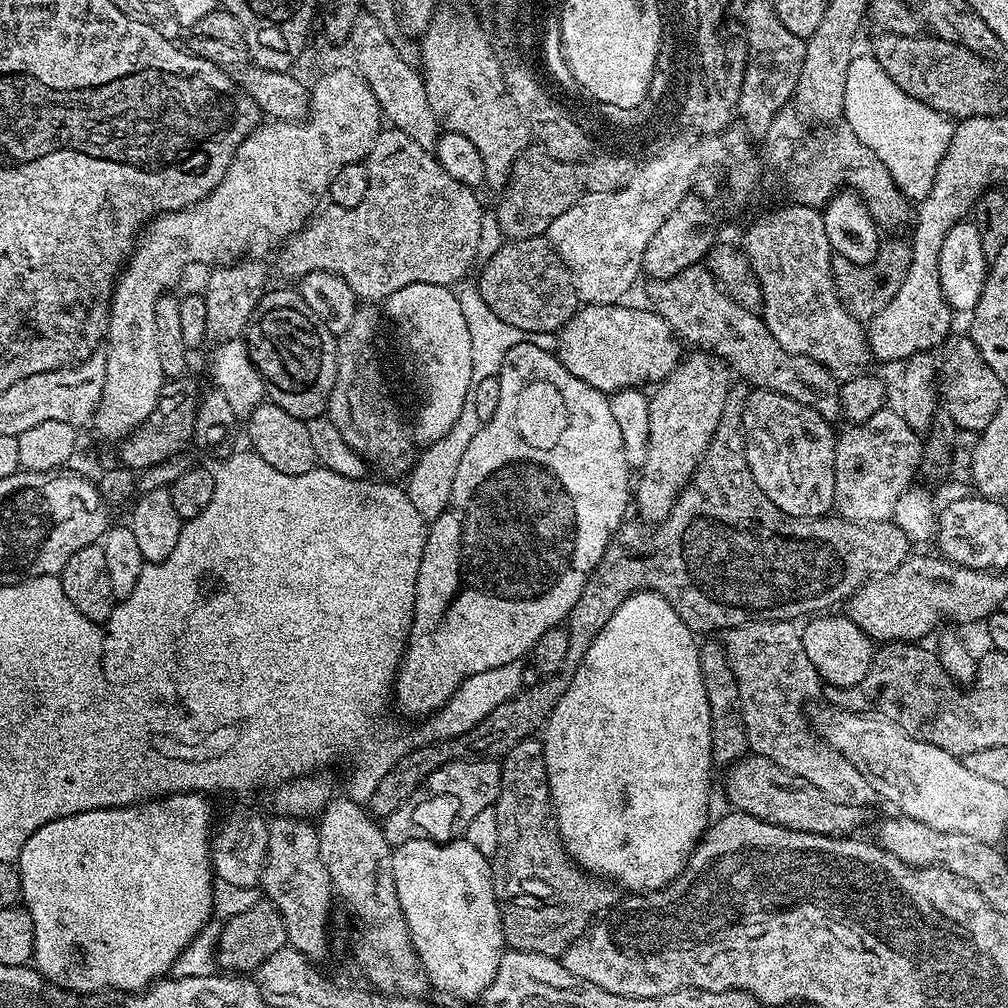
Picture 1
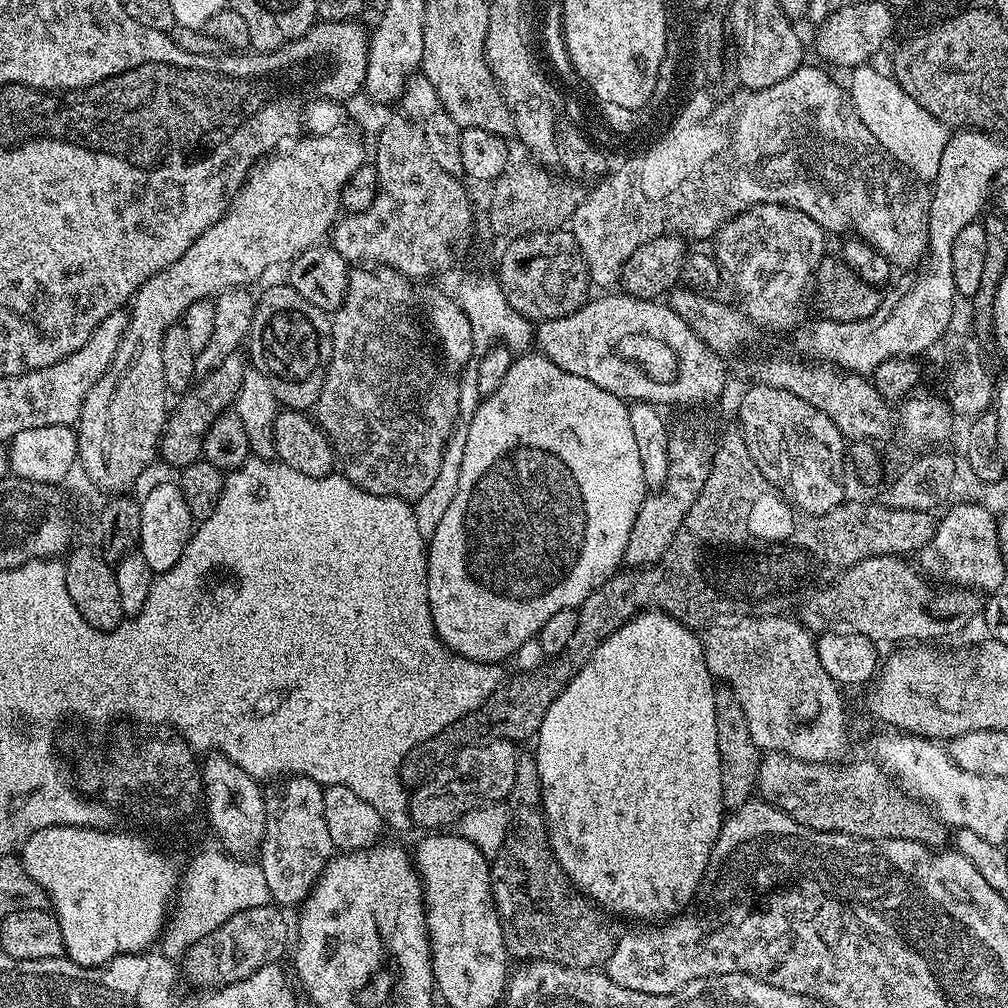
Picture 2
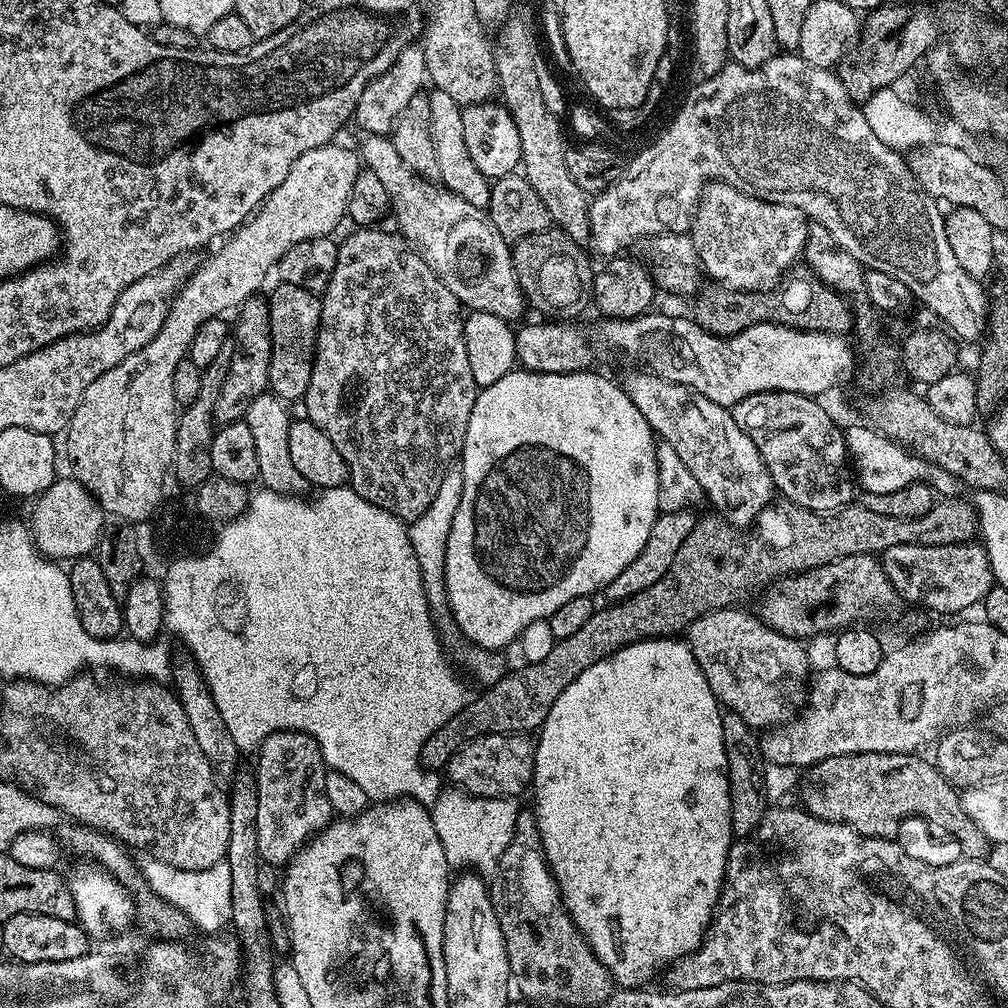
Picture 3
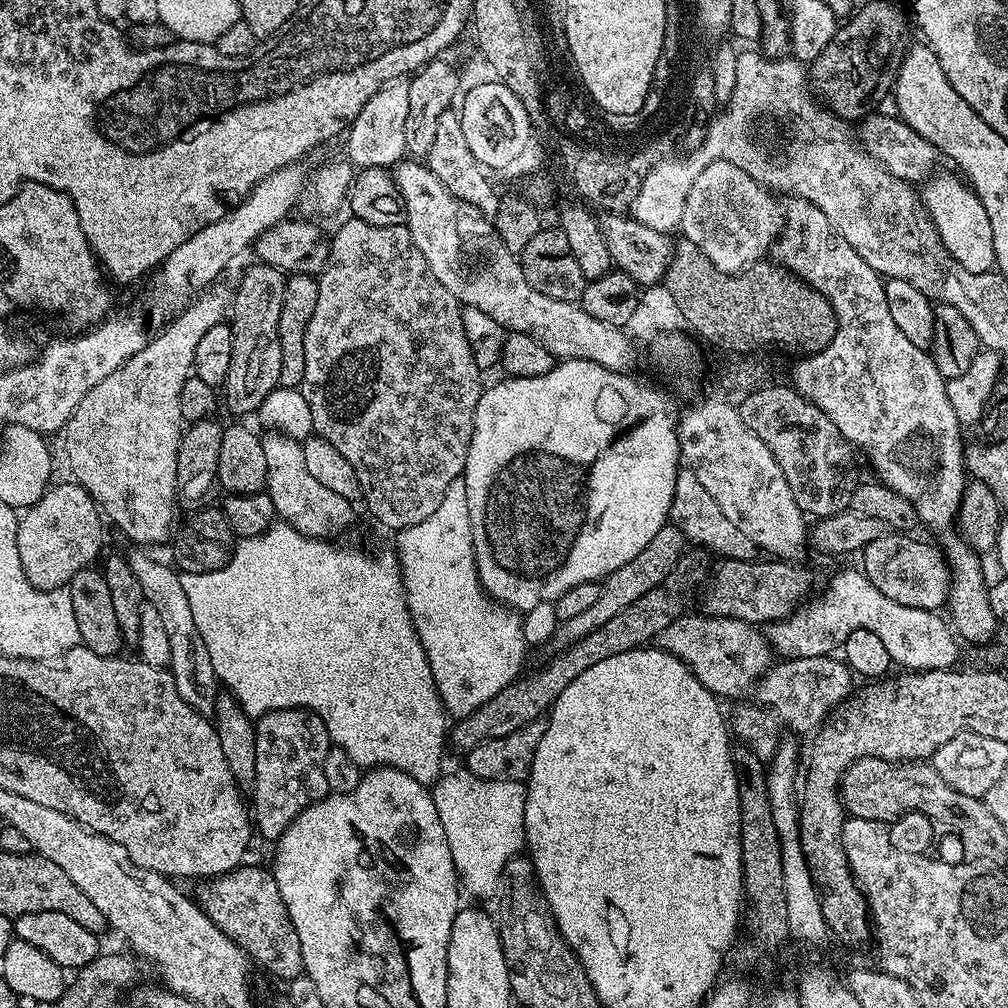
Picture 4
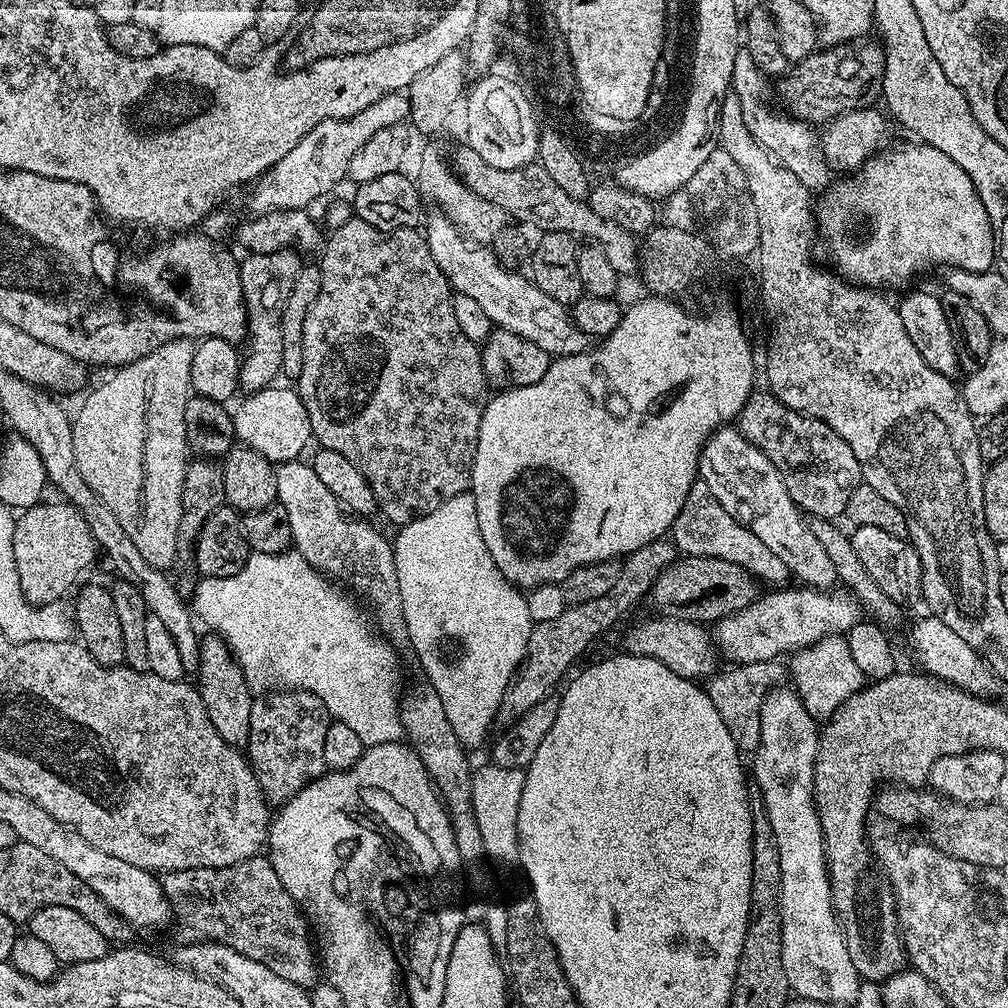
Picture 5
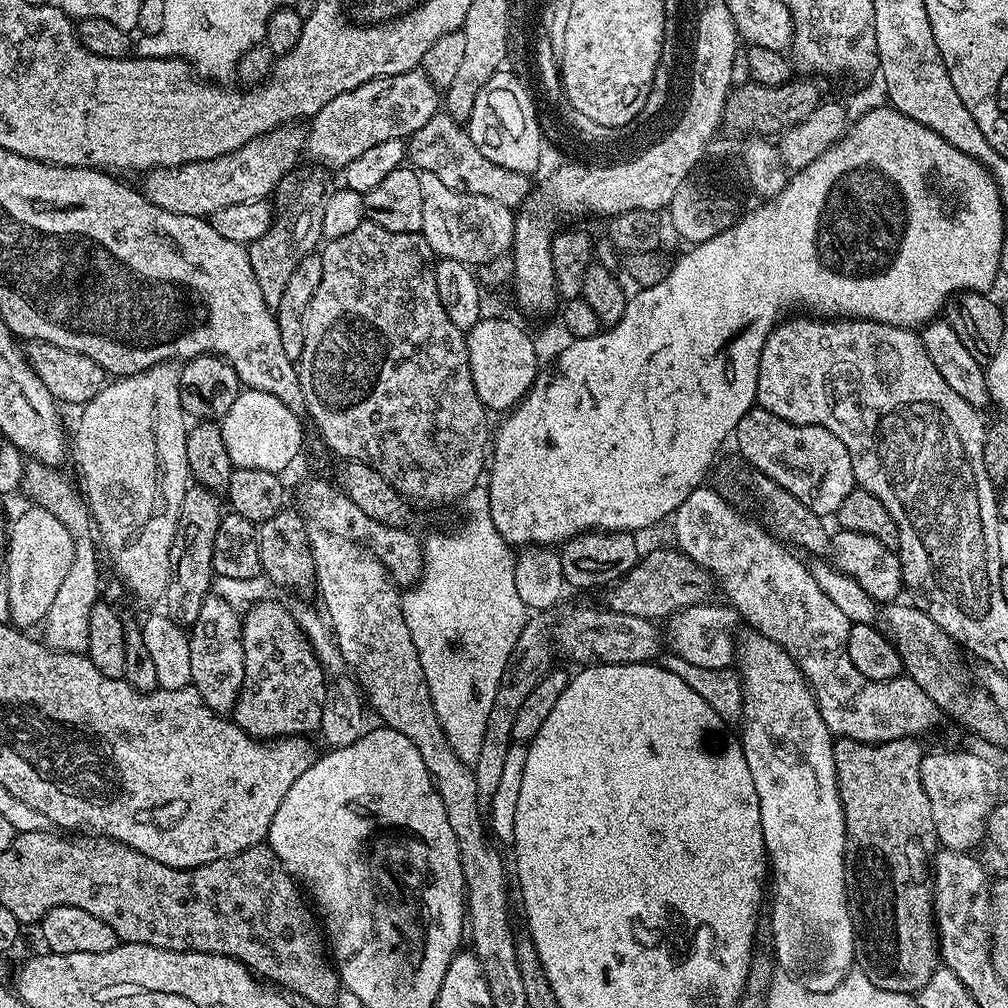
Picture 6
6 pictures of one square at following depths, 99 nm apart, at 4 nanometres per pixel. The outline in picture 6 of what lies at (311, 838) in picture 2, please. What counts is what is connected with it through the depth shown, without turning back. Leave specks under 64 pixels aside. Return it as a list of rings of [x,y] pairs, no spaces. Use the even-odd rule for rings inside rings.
[[[275,598],[259,600],[258,603],[251,605],[242,616],[242,650],[244,651],[244,681],[240,687],[240,697],[236,699],[234,709],[234,723],[248,736],[253,736],[256,740],[279,740],[281,736],[308,736],[320,732],[320,723],[322,722],[322,710],[327,700],[329,681],[324,681],[326,669],[321,664],[315,652],[312,651],[312,644],[300,628],[300,621],[295,615],[292,616],[279,604]]]

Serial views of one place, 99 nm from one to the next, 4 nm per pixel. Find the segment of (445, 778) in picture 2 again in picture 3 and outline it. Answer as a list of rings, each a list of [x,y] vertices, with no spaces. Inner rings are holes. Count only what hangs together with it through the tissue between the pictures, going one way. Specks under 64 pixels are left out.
[[[527,735],[514,736],[483,736],[472,740],[464,748],[459,748],[447,762],[446,776],[457,789],[461,789],[472,796],[486,799],[496,797],[519,797],[519,792],[532,783],[534,766],[536,765],[536,746]]]

